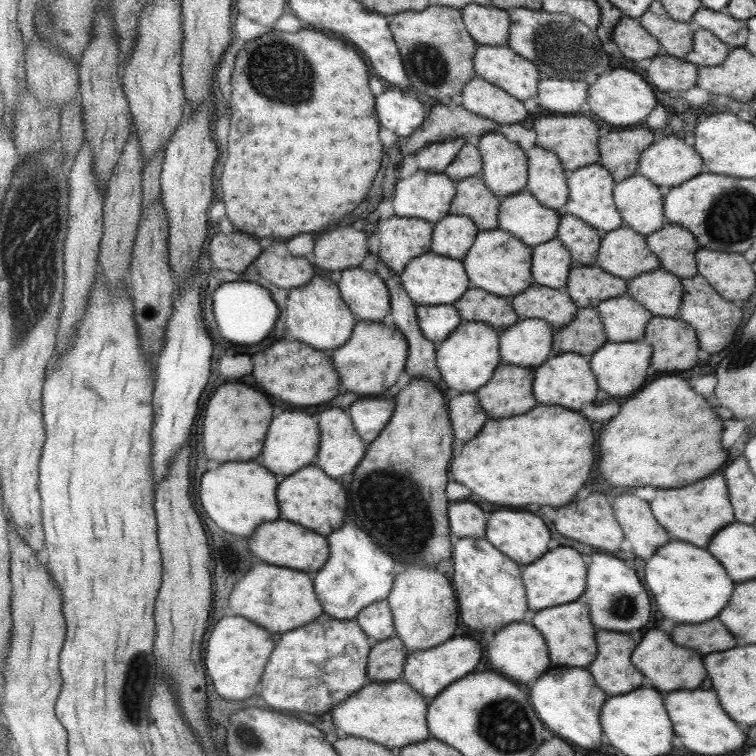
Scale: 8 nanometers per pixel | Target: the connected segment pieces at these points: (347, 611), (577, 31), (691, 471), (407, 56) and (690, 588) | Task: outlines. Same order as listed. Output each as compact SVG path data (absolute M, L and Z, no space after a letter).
M343 524L327 536L327 544L329 558L313 578L313 588L323 606L323 613L337 620L351 620L367 605L387 598L398 566L367 536L365 530L353 524Z
M512 8L506 46L532 62L541 77L583 80L591 84L595 76L608 73L611 56L603 51L596 31L563 13L550 13L530 8Z
M661 376L641 388L637 396L629 398L625 404L621 404L619 414L607 422L607 426L601 430L597 440L597 452L599 452L599 472L603 478L609 480L611 486L625 486L625 488L637 488L637 486L655 486L655 488L679 488L693 484L707 474L715 472L727 458L727 452L721 448L721 420L711 410L707 400L699 394L695 394L687 380L677 376Z
M429 5L421 11L401 11L388 19L397 51L403 58L405 74L417 92L447 103L451 96L460 94L468 80L475 77L473 53L476 42L469 36L460 10L441 5Z
M677 540L663 544L647 560L643 574L645 586L655 598L659 612L677 624L699 624L715 618L733 590L733 582L707 550Z

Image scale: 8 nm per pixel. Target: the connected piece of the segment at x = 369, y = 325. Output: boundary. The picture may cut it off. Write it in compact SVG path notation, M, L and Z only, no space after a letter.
M357 320L351 331L349 340L331 352L331 362L335 370L339 372L339 384L353 394L359 396L377 396L395 384L399 374L403 372L407 360L407 342L405 337L397 328L390 328L382 322L371 322L369 320Z

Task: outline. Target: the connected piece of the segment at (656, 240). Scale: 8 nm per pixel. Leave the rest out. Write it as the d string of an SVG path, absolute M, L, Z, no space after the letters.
M667 222L659 230L646 235L646 246L657 256L660 266L681 279L698 273L695 242L691 232L675 223Z

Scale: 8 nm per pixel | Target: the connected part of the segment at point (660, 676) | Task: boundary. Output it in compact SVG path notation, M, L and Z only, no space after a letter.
M653 628L643 634L641 642L635 646L631 654L631 664L645 676L641 686L653 686L655 690L669 692L669 690L693 690L705 680L705 670L701 664L701 656L689 648L679 648L665 638L665 632Z

